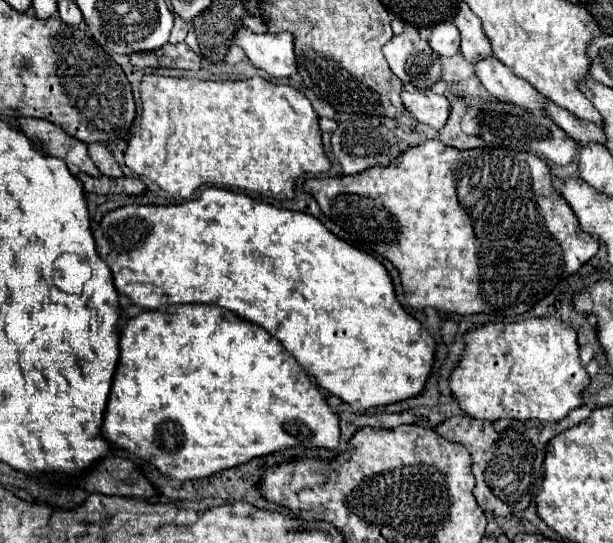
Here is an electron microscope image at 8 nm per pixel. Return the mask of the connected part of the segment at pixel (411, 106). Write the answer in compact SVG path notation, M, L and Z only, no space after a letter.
M404 84L404 90L400 94L404 108L414 116L420 124L442 128L450 114L450 102L434 92L434 90L422 90L414 84Z

